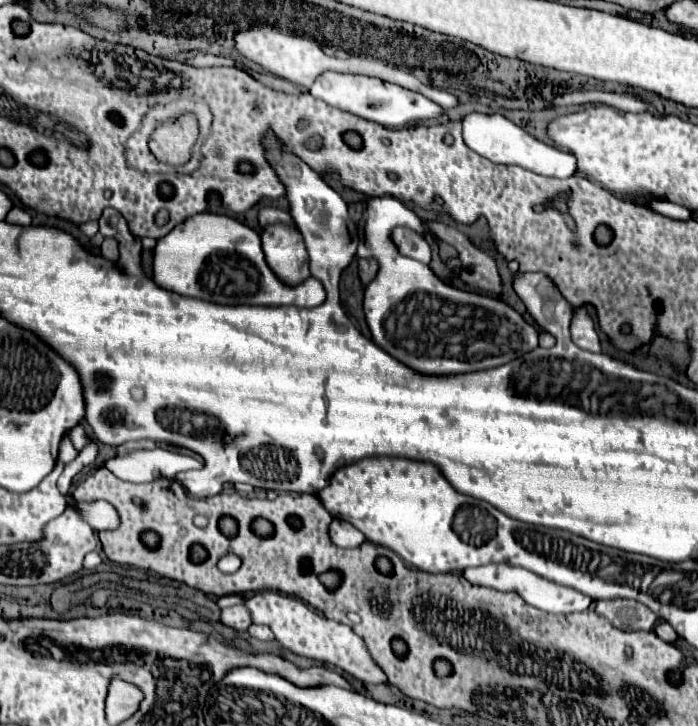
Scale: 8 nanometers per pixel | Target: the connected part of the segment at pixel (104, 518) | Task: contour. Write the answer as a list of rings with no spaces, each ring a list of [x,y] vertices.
[[[93,501],[93,503],[79,503],[79,513],[83,515],[83,519],[95,529],[95,531],[103,531],[103,529],[115,529],[119,525],[119,515],[117,511],[105,503],[105,501]]]

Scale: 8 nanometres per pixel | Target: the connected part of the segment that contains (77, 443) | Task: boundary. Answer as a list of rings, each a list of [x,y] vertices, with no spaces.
[[[77,425],[75,429],[71,429],[71,433],[69,433],[69,439],[71,439],[71,443],[73,443],[73,447],[77,449],[77,451],[81,451],[83,447],[85,447],[85,429],[83,429],[83,425]]]

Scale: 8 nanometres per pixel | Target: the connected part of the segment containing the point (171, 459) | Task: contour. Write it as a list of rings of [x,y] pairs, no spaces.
[[[157,447],[153,451],[131,451],[123,457],[107,459],[105,467],[119,479],[131,483],[149,483],[155,477],[173,479],[179,471],[201,469],[203,463],[177,451],[165,451]]]

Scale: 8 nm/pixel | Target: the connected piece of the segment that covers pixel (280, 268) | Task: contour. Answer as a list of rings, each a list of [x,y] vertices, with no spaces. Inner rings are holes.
[[[269,225],[265,227],[261,241],[267,265],[285,285],[299,285],[311,277],[307,249],[295,227]]]

